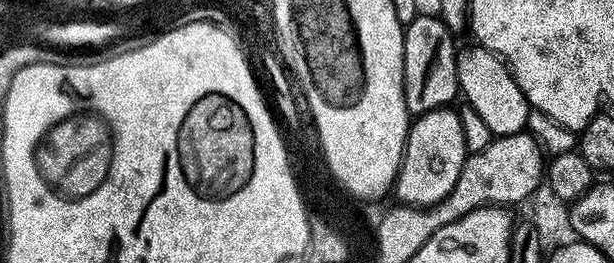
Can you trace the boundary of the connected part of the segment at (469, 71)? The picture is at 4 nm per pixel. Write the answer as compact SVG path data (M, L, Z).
M485 48L470 50L458 60L458 84L465 101L480 114L494 136L510 137L525 131L530 124L531 104L514 78L514 71Z

